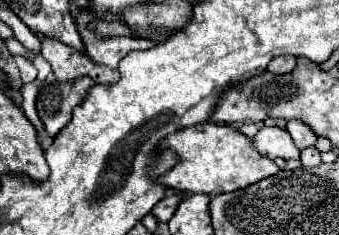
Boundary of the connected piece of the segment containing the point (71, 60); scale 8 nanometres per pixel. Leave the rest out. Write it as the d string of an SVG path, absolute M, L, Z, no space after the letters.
M45 37L41 41L43 41L41 53L49 61L57 81L75 81L79 77L89 75L89 77L93 77L95 83L103 83L103 85L117 83L119 71L113 71L107 67L97 67L87 55L83 55L77 49L63 45L55 39Z

